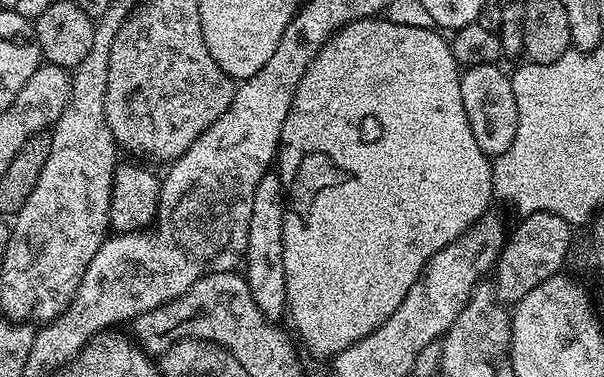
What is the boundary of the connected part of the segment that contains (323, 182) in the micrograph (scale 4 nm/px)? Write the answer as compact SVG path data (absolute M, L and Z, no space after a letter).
M385 16L354 20L340 27L306 68L306 76L296 89L278 151L278 173L284 185L284 263L286 264L286 296L288 314L309 348L316 354L335 356L350 344L365 338L378 328L406 300L406 292L418 280L424 266L446 244L464 234L483 214L489 213L492 192L492 162L474 140L463 107L460 78L462 67L452 55L449 39L443 33L426 27L406 27L392 23Z

